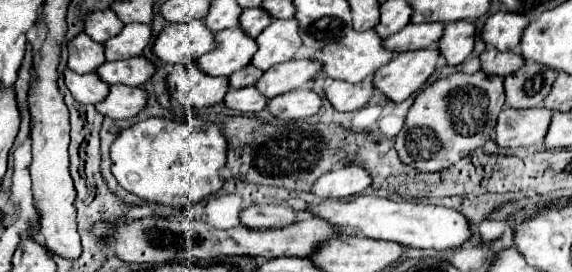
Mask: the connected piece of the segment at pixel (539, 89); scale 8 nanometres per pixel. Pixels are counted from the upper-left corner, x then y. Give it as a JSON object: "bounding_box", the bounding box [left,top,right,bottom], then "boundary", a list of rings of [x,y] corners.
{"bounding_box":[504,61,556,109],"boundary":[[[526,61],[520,71],[504,77],[504,93],[506,93],[506,105],[514,109],[530,109],[536,105],[542,105],[544,97],[550,93],[550,87],[556,79],[556,71]]]}

